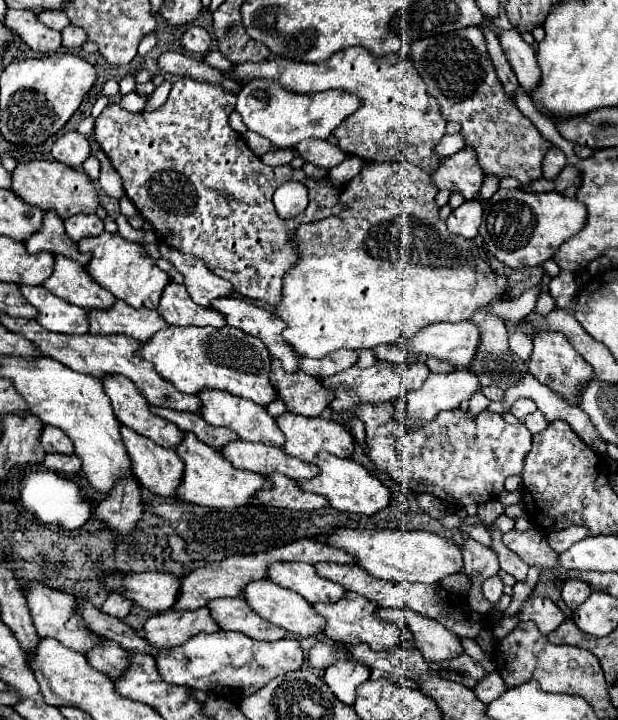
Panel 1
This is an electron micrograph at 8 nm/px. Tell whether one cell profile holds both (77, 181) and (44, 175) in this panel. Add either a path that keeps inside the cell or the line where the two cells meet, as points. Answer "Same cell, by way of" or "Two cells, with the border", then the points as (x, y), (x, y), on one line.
Same cell, by way of (71, 183), (56, 189)

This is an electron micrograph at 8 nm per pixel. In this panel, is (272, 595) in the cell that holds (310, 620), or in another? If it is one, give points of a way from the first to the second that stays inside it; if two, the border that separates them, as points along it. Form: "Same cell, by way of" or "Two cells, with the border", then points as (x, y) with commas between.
Same cell, by way of (292, 606)

